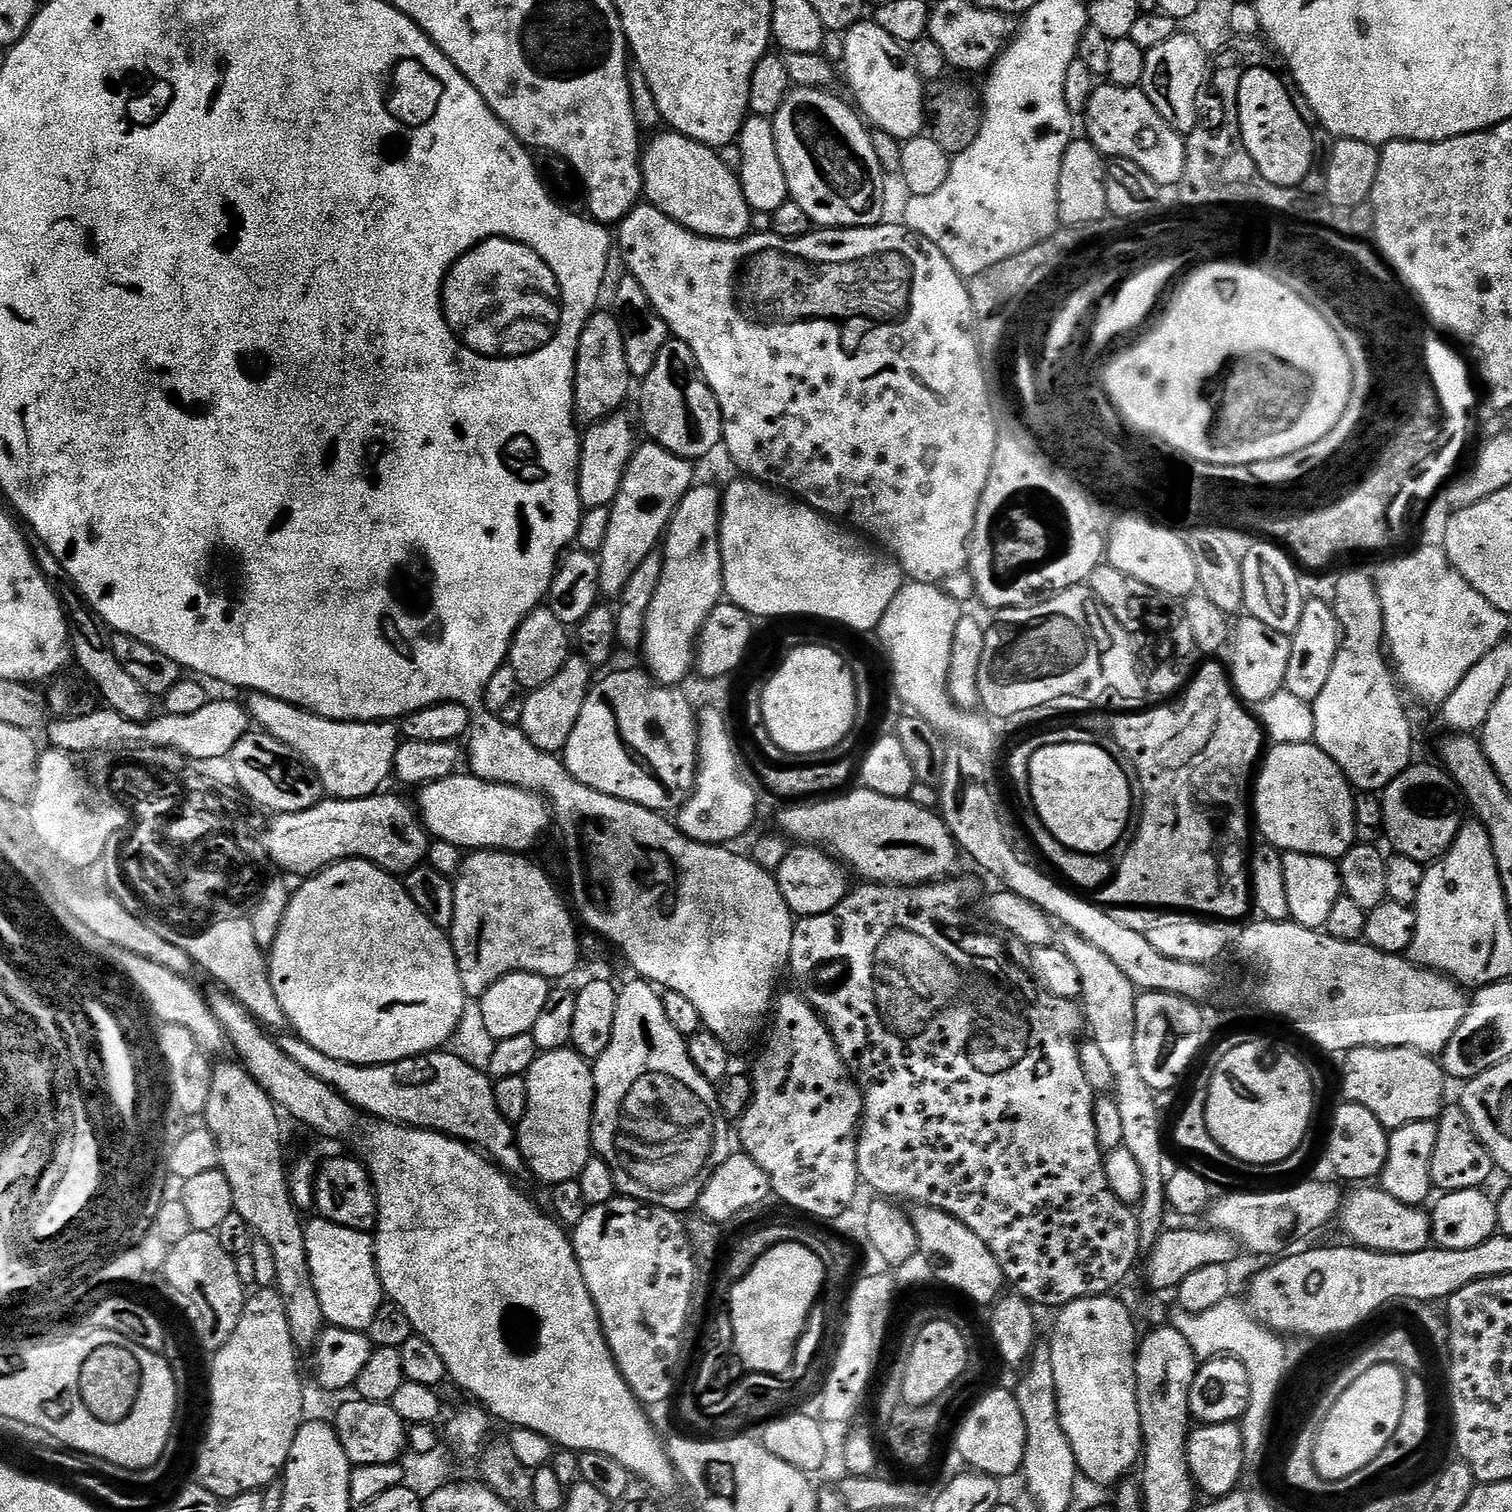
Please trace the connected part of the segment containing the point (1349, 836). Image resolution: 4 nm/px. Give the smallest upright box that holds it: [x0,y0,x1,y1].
[1254,742,1357,862]

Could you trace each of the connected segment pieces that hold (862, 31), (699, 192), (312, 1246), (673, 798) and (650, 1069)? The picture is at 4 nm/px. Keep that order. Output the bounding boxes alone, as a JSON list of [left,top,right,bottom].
[[842,18,926,142],[642,130,752,240],[304,1218,386,1333],[562,671,700,814],[592,978,730,1214]]

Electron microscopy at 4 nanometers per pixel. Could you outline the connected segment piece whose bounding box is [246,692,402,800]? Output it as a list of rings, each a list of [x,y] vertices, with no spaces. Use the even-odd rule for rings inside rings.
[[[253,692],[247,697],[248,715],[261,729],[278,742],[294,749],[320,776],[325,793],[338,800],[357,800],[375,796],[393,775],[394,754],[402,743],[398,728],[392,722],[357,722],[327,720],[306,708],[285,700]]]

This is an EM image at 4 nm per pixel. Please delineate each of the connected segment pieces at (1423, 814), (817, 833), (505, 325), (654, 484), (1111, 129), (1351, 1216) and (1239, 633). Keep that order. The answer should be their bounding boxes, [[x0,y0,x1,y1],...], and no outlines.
[[1382,763,1462,862],[779,791,958,886],[436,236,568,364],[598,442,697,598],[1082,82,1186,186],[1338,1186,1432,1254],[1226,614,1292,706]]

